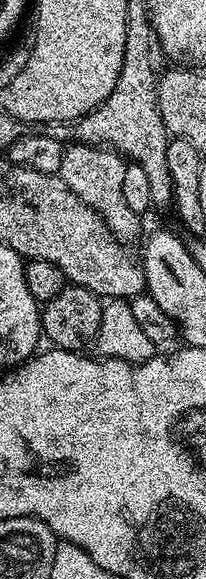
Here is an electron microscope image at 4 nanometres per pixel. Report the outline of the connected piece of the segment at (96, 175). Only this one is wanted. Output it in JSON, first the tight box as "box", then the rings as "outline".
{"box":[59,143,141,242],"outline":[[[69,143],[62,154],[62,166],[59,173],[62,182],[86,202],[94,211],[100,213],[100,217],[106,222],[106,226],[116,235],[117,240],[129,242],[139,241],[141,217],[130,206],[126,206],[122,194],[122,177],[126,174],[126,160],[119,152],[110,148],[94,144]]]}

